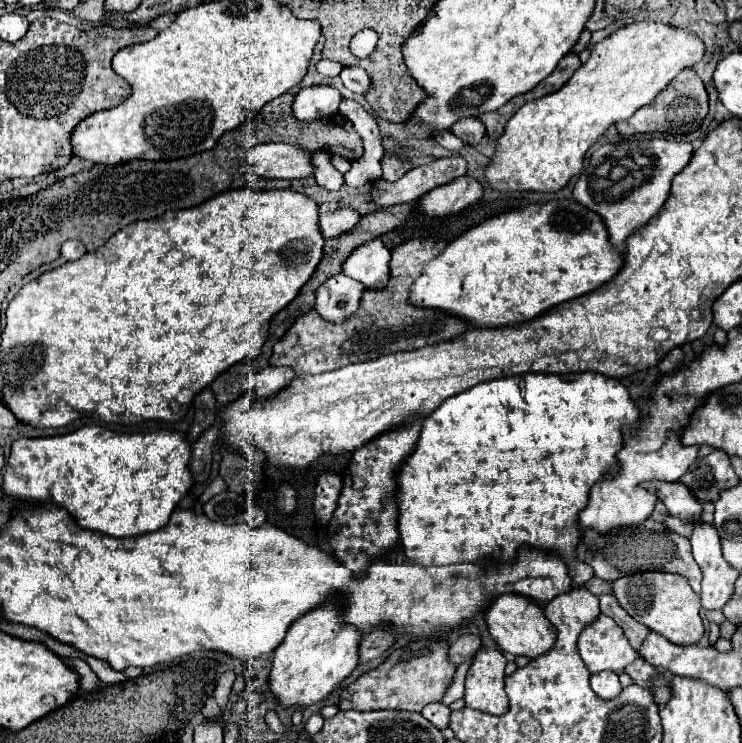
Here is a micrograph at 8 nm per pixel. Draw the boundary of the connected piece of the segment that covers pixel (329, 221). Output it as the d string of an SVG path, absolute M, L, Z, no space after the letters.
M336 209L336 211L328 211L320 215L320 233L324 239L332 239L338 237L346 231L350 231L356 223L360 221L360 213L354 209Z

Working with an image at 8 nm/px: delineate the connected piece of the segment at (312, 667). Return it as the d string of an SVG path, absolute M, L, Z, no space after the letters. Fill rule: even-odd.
M316 609L316 613L308 613L308 617L294 621L280 643L280 649L274 653L268 677L268 689L278 705L288 709L310 707L324 701L336 685L354 671L360 637L362 633L356 633L356 629L336 625L336 613L332 613L332 609Z

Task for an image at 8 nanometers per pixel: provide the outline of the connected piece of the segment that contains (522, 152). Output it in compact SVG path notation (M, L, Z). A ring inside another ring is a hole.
M656 21L626 25L594 45L590 59L556 93L524 103L506 123L484 179L496 191L556 193L580 173L586 151L618 121L654 101L656 93L682 69L704 55L704 43L684 31Z

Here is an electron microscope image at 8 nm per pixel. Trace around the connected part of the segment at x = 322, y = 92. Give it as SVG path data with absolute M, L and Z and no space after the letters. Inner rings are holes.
M330 85L302 87L292 103L294 117L300 121L316 121L338 113L342 95Z

